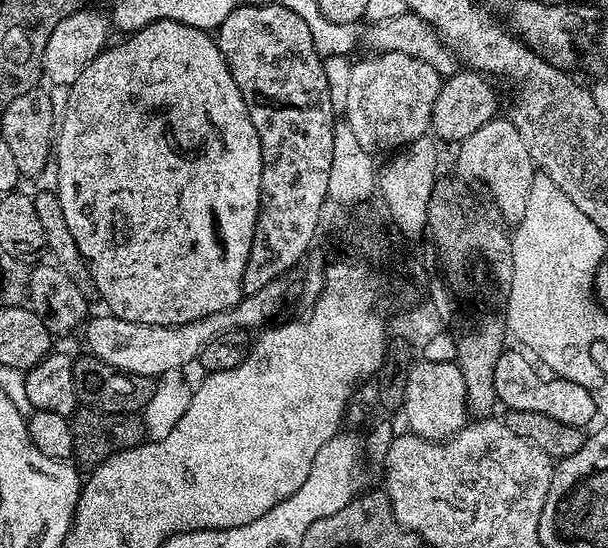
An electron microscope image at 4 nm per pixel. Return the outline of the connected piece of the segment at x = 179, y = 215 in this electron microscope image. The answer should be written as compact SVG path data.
M162 20L129 33L125 38L128 38L125 42L105 48L67 91L68 107L62 110L62 121L54 138L54 193L60 197L62 212L78 252L82 252L88 261L88 271L96 285L97 295L101 299L104 297L109 306L105 307L115 317L136 322L139 326L181 326L229 310L245 297L242 272L246 272L246 260L250 256L250 244L254 240L260 211L262 148L242 92L238 92L238 84L234 84L234 76L211 33L174 20Z

